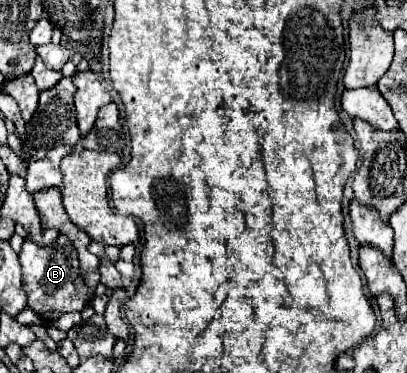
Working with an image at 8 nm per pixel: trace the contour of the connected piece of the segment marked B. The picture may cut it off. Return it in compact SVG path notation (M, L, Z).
M59 235L55 243L47 247L41 247L31 237L27 237L21 247L19 261L23 267L23 289L29 299L27 305L43 321L55 321L63 313L81 311L89 303L91 291L87 289L85 279L79 273L79 261L77 261L75 247L71 245L71 241L65 235Z

